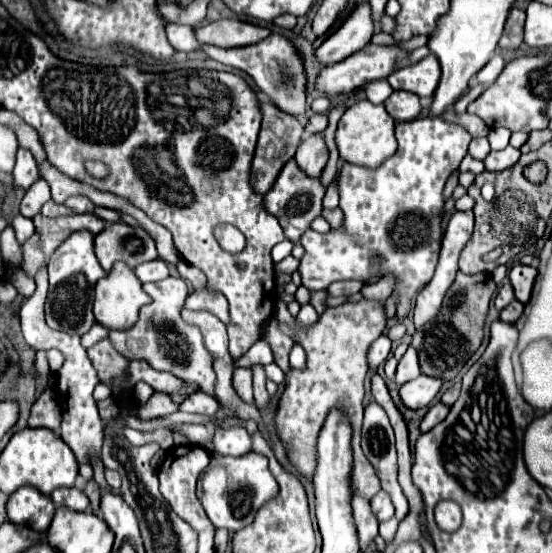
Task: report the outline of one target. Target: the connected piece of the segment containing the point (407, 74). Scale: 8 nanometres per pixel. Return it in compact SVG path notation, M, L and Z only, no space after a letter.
M429 53L425 59L421 59L419 63L413 63L407 69L397 69L393 71L387 81L393 89L403 89L403 91L411 91L419 97L431 97L437 89L441 77L441 69L439 69L439 61L433 53Z

